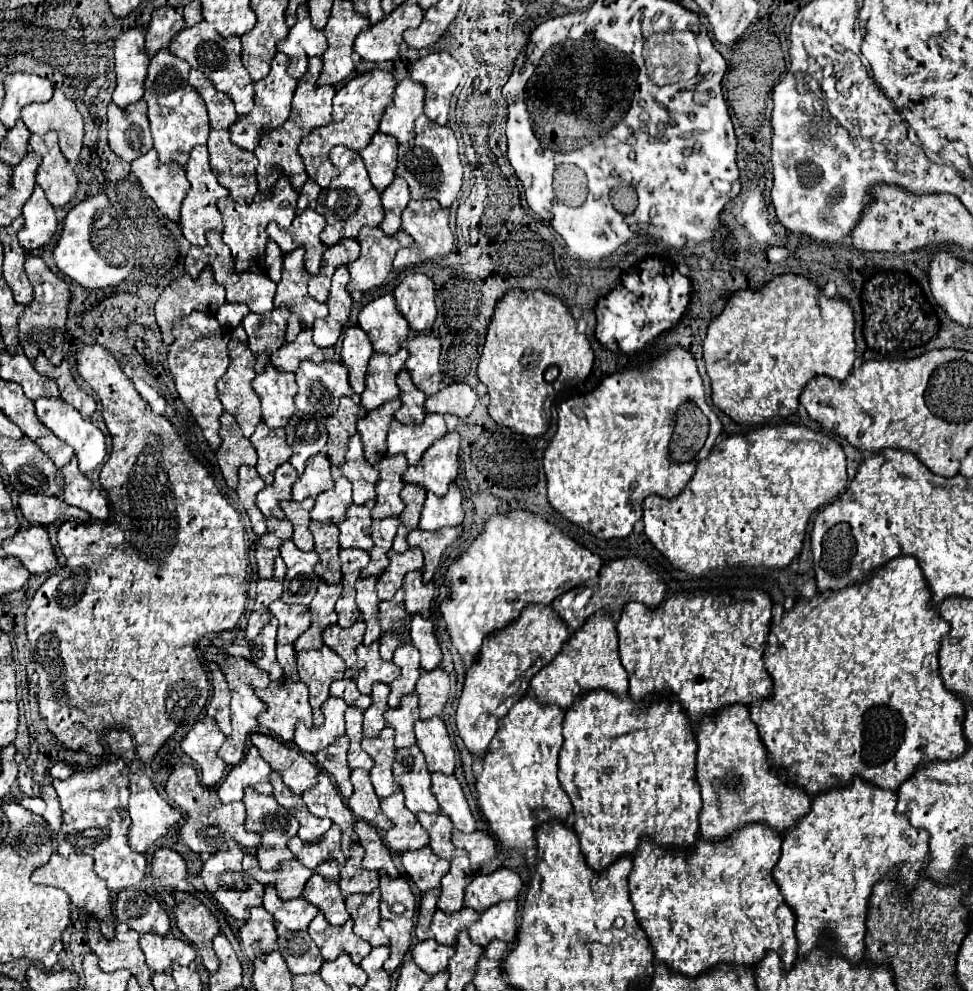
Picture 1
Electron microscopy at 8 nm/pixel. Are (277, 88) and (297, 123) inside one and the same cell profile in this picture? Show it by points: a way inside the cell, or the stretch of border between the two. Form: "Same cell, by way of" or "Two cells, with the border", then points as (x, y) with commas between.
Two cells, with the border (254, 151), (266, 132), (282, 126), (289, 118), (292, 98), (294, 97), (298, 80)

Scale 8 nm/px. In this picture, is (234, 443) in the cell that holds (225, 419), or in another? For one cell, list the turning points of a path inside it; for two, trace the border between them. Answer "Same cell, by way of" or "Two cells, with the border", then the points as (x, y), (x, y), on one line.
Same cell, by way of (232, 431)

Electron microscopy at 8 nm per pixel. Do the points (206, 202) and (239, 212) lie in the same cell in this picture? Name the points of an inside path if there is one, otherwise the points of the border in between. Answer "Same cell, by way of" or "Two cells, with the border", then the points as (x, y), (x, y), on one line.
Two cells, with the border (221, 233), (223, 232), (223, 220), (222, 215), (220, 214), (220, 211), (217, 207), (217, 201), (220, 198), (229, 196), (228, 190)

